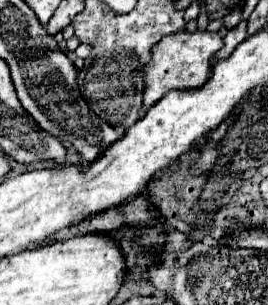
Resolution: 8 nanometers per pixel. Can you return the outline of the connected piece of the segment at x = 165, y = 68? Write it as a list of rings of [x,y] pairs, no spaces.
[[[180,31],[166,35],[152,51],[152,63],[146,65],[146,91],[144,91],[144,109],[154,105],[170,89],[192,89],[208,81],[210,59],[222,47],[222,37],[216,31]]]

